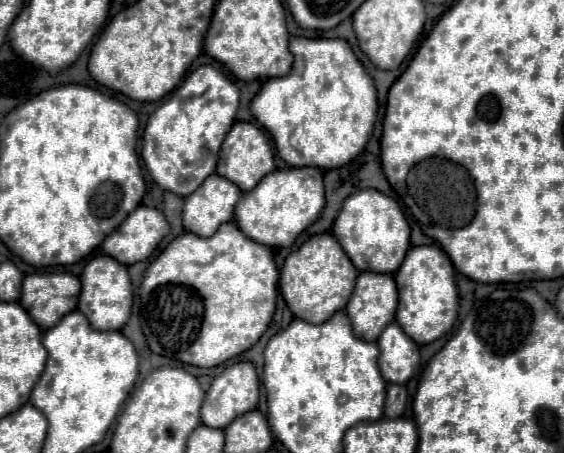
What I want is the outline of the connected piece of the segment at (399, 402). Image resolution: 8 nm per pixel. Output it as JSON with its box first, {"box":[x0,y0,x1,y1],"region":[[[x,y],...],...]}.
{"box":[385,385,407,417],"region":[[[387,385],[387,399],[385,399],[385,417],[401,417],[407,403],[407,389],[405,385]]]}

